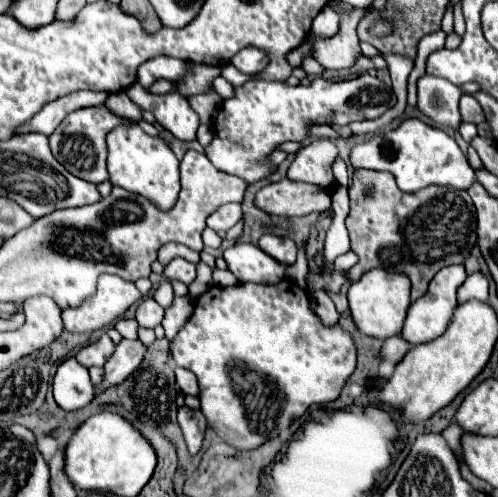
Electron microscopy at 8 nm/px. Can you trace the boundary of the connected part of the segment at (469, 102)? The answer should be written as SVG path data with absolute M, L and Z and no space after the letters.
M462 94L462 98L460 98L460 112L464 114L464 118L482 118L480 104L470 94Z

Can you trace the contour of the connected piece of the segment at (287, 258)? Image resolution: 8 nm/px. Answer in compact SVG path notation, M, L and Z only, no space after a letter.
M264 234L258 242L258 246L264 252L270 252L270 256L274 256L276 260L282 260L286 264L294 264L296 262L296 244L290 238L280 238L280 236L272 236L272 234Z

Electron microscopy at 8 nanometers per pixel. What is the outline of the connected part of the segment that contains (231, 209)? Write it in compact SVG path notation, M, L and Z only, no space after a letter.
M224 204L214 214L208 216L206 224L208 224L208 228L212 228L216 232L224 232L230 226L234 226L240 218L242 218L242 206L240 204Z

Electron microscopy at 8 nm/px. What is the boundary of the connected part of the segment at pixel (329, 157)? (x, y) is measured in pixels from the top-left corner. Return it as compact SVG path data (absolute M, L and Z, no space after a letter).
M312 140L308 146L296 152L296 158L288 168L288 178L330 188L334 186L332 162L336 156L338 148L332 140Z

